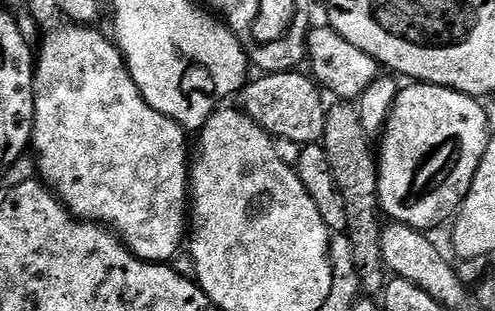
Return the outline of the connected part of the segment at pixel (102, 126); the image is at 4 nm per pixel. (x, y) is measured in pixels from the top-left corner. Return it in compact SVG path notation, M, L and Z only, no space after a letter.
M58 25L54 30L47 30L45 34L41 36L41 44L37 48L36 62L34 65L34 137L32 140L32 151L36 156L37 174L40 176L41 182L45 183L46 186L61 199L62 204L64 204L76 218L101 223L109 227L111 231L120 236L122 242L125 243L126 248L136 257L147 259L150 263L169 264L171 262L170 258L172 258L181 247L183 250L184 236L188 231L188 151L186 155L186 138L188 138L188 132L186 128L181 127L179 123L172 121L172 117L164 117L164 113L152 109L152 105L148 105L148 101L144 101L144 97L140 93L136 81L132 81L130 70L126 68L126 60L122 58L122 53L118 50L115 40L110 37L105 39L100 32L94 30L98 29L95 29L90 25Z

